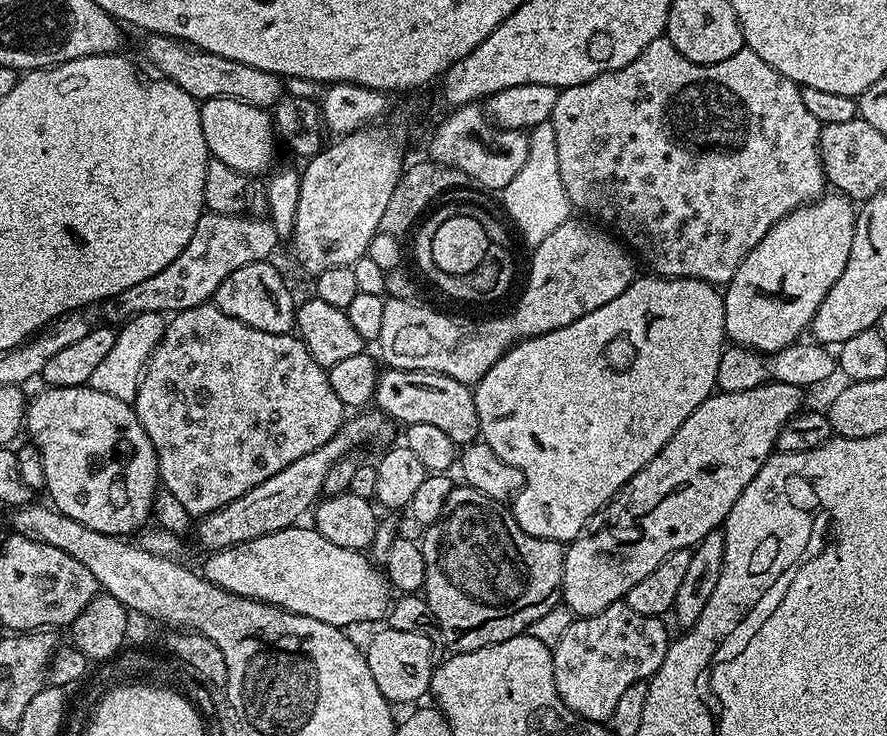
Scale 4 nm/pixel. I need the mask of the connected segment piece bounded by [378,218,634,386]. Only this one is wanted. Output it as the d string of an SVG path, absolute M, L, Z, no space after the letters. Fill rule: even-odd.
M564 220L558 230L546 234L546 238L531 249L532 265L528 268L528 281L524 284L524 293L516 309L509 316L467 324L464 320L443 316L421 302L385 299L382 334L378 341L379 359L384 359L383 363L390 368L437 372L475 386L486 370L490 370L490 366L494 366L504 352L520 341L570 326L570 322L598 310L598 306L614 302L622 290L632 285L633 257L615 235L595 223L580 220Z

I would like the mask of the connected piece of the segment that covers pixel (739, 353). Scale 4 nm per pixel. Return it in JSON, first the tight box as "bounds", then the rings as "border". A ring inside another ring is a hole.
{"bounds":[716,346,838,392],"border":[[[739,346],[725,347],[724,352],[718,358],[718,378],[716,388],[721,392],[737,392],[738,390],[750,390],[763,384],[789,384],[805,390],[811,389],[811,384],[824,384],[838,372],[838,364],[833,353],[828,350],[816,350],[820,352],[796,352],[797,350],[785,350],[783,352],[753,352],[751,348]]]}

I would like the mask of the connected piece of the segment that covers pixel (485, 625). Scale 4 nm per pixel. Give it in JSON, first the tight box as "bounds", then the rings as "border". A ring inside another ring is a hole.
{"bounds":[418,486,565,653],"border":[[[467,486],[453,487],[450,498],[446,498],[446,506],[442,506],[442,514],[434,523],[425,527],[424,535],[420,537],[418,543],[422,550],[422,558],[426,562],[426,578],[422,595],[424,601],[430,606],[435,627],[437,629],[440,627],[440,636],[444,639],[445,646],[449,648],[447,650],[449,653],[482,650],[486,646],[506,642],[506,638],[525,635],[532,623],[537,622],[543,615],[549,614],[550,610],[561,603],[560,587],[562,586],[565,545],[558,540],[547,540],[526,534],[526,530],[522,530],[522,526],[518,526],[516,517],[503,503],[486,498],[486,494],[482,494],[478,490]]]}

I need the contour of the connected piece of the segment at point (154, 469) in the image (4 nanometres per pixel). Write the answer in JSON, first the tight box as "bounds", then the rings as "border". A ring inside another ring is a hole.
{"bounds":[24,386,161,538],"border":[[[91,386],[45,387],[43,391],[33,400],[31,397],[27,401],[24,428],[32,435],[31,447],[35,448],[40,456],[44,471],[44,488],[46,493],[48,492],[47,499],[51,507],[74,518],[74,522],[82,522],[82,526],[98,530],[107,536],[128,538],[131,537],[131,532],[139,533],[153,515],[152,503],[161,478],[156,451],[142,422],[138,422],[135,407],[122,402],[122,398],[102,394],[102,390],[94,390]]]}

